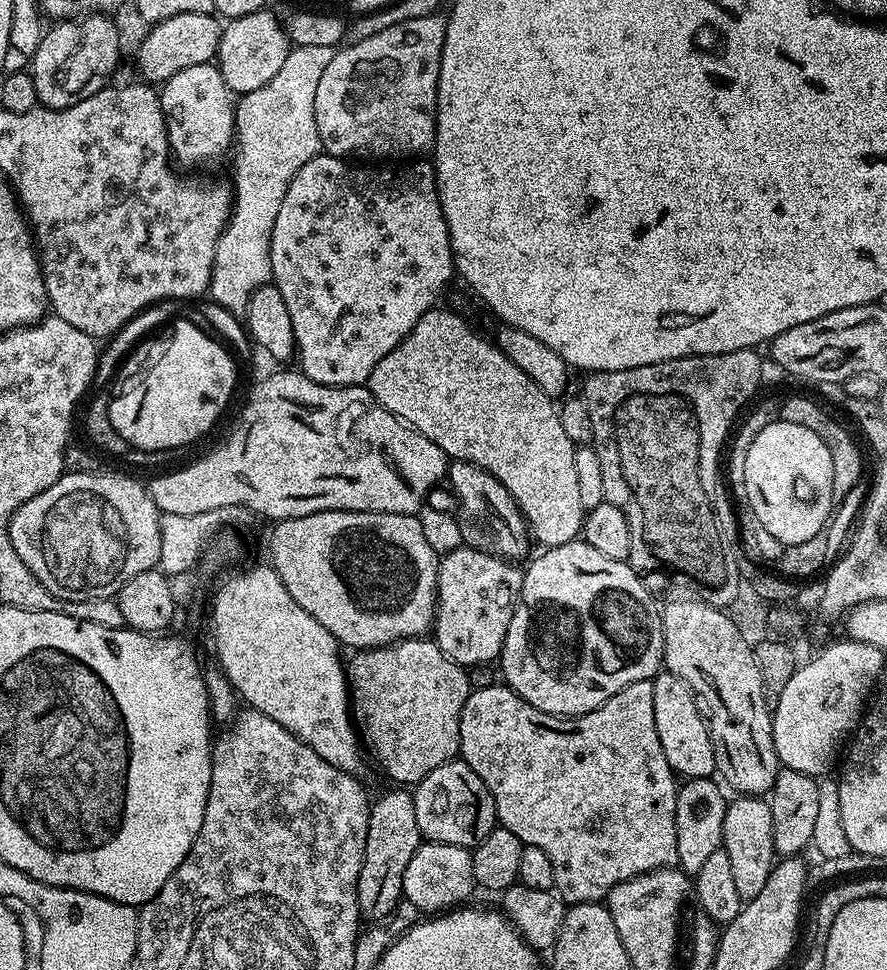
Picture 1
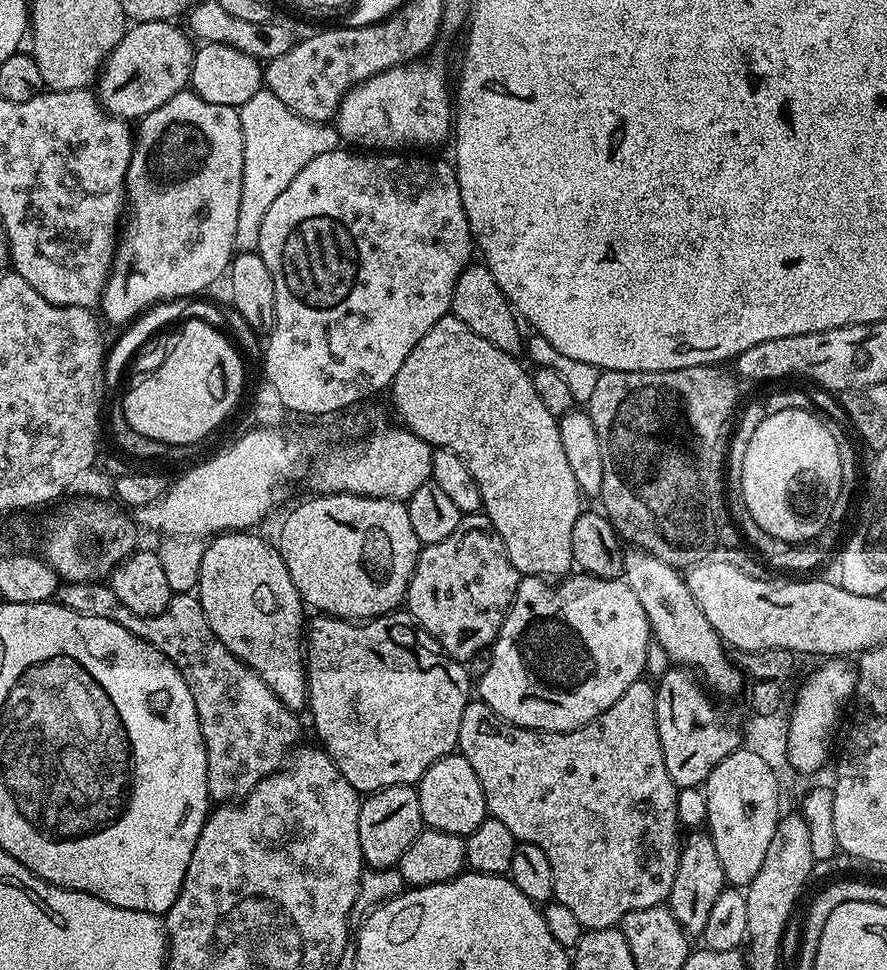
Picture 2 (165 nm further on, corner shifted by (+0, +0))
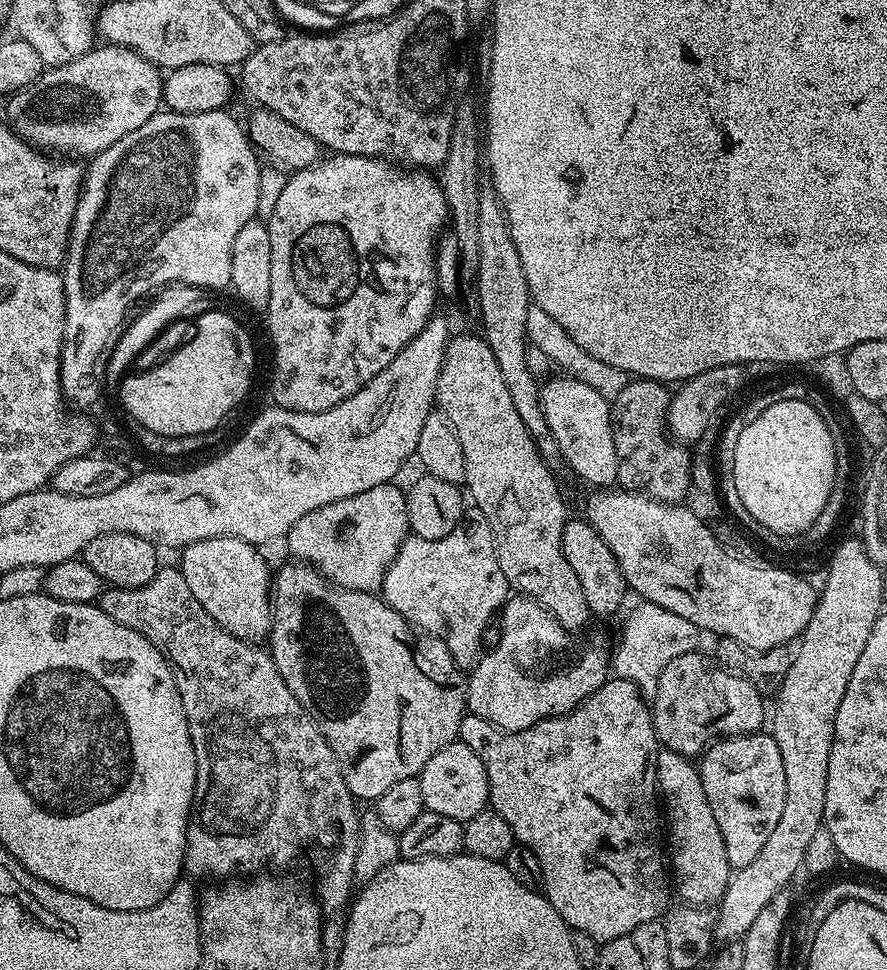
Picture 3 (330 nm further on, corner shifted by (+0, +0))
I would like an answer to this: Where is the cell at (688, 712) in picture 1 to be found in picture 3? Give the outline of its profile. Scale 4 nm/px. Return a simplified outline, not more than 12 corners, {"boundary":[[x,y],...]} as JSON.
{"boundary":[[699,651],[650,698],[656,739],[696,758],[759,732],[765,697]]}

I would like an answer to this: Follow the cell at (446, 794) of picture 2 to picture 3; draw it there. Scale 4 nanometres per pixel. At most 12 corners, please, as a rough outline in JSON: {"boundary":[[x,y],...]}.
{"boundary":[[442,746],[418,779],[425,809],[463,822],[489,807],[486,766]]}

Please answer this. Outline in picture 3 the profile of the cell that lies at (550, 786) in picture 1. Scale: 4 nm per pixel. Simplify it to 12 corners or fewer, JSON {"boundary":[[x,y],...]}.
{"boundary":[[609,678],[503,732],[488,802],[573,932],[669,907],[649,701]]}

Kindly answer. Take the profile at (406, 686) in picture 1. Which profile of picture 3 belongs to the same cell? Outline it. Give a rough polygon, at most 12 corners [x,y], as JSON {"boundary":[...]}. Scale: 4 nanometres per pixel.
{"boundary":[[307,562],[270,592],[274,666],[352,797],[459,737],[465,673]]}

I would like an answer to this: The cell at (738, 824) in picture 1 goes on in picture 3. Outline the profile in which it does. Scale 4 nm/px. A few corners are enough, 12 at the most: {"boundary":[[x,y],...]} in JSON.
{"boundary":[[725,736],[698,760],[726,858],[754,862],[786,803],[778,742]]}

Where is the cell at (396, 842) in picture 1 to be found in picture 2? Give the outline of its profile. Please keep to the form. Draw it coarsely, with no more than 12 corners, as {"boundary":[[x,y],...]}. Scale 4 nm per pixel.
{"boundary":[[413,785],[365,795],[358,842],[369,869],[397,867],[424,827]]}

